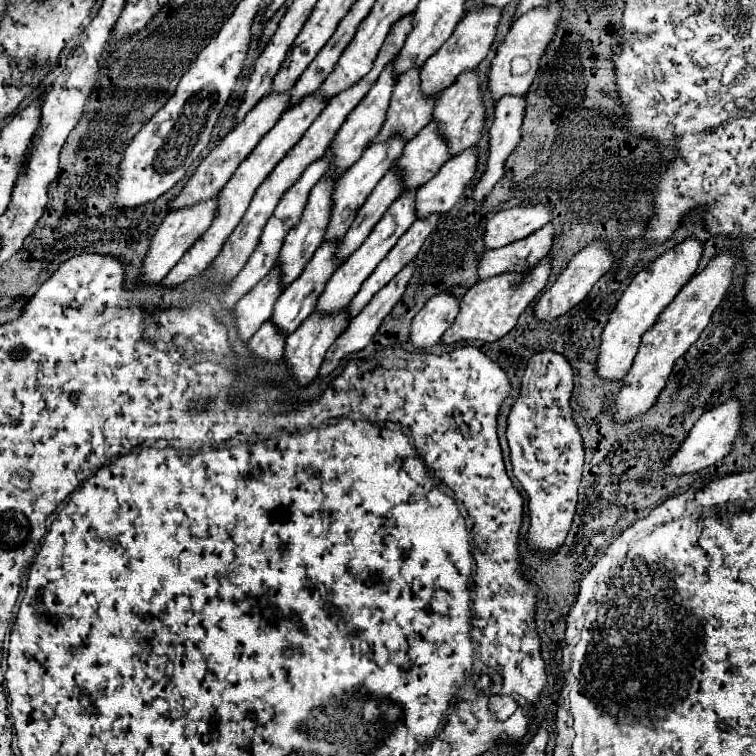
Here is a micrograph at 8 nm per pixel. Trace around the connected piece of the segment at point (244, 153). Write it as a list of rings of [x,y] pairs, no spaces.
[[[290,93],[286,95],[266,95],[264,99],[260,99],[260,103],[246,115],[246,119],[242,123],[238,123],[210,153],[208,157],[204,157],[200,161],[200,165],[196,167],[196,171],[190,175],[188,183],[184,185],[184,189],[178,193],[176,199],[172,199],[168,203],[168,211],[176,211],[182,207],[190,207],[194,203],[204,203],[206,199],[212,199],[214,195],[220,193],[220,189],[226,185],[226,181],[234,175],[236,167],[250,155],[250,151],[258,145],[258,141],[276,125],[276,121],[280,119],[282,111],[286,111],[288,107],[288,99]]]

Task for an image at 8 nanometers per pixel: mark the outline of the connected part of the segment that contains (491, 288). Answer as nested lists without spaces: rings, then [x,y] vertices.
[[[550,257],[542,259],[526,275],[504,273],[504,275],[496,275],[486,281],[478,281],[462,297],[460,313],[456,315],[454,325],[444,333],[442,343],[454,345],[460,341],[474,341],[474,339],[484,341],[484,343],[494,343],[494,341],[502,339],[506,333],[510,333],[514,329],[518,317],[524,313],[526,307],[530,307],[534,297],[544,289],[548,275],[550,275]]]

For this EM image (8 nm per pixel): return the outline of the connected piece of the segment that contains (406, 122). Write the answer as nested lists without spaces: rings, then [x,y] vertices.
[[[412,69],[394,85],[394,95],[390,99],[390,111],[386,111],[386,123],[382,131],[368,143],[382,143],[392,137],[402,137],[410,141],[420,129],[430,123],[430,113],[434,107],[434,97],[426,97],[420,91],[420,69]]]

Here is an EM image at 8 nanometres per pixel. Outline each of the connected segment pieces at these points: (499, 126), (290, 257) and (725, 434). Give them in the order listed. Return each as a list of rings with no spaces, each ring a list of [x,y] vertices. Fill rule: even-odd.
[[[502,97],[494,107],[494,119],[490,125],[488,159],[484,163],[482,177],[478,179],[472,197],[474,203],[482,203],[484,197],[504,175],[504,161],[520,141],[520,127],[524,119],[526,99],[524,97]]]
[[[324,175],[314,185],[314,189],[310,191],[308,203],[302,211],[300,223],[296,223],[290,229],[290,233],[286,235],[286,239],[282,243],[282,251],[280,251],[276,263],[282,263],[282,283],[286,283],[286,287],[302,275],[306,263],[310,263],[314,251],[322,245],[322,237],[326,233],[326,225],[328,225],[328,217],[330,217],[330,209],[332,209],[332,187],[334,187],[334,183],[336,183],[336,179],[332,179],[330,175]]]
[[[728,399],[726,403],[706,411],[696,423],[694,427],[688,431],[686,439],[680,443],[676,455],[672,455],[664,467],[664,473],[670,477],[678,477],[678,475],[692,475],[698,473],[710,465],[714,465],[716,461],[720,461],[724,455],[730,453],[734,439],[738,437],[742,429],[742,405],[738,399]]]

